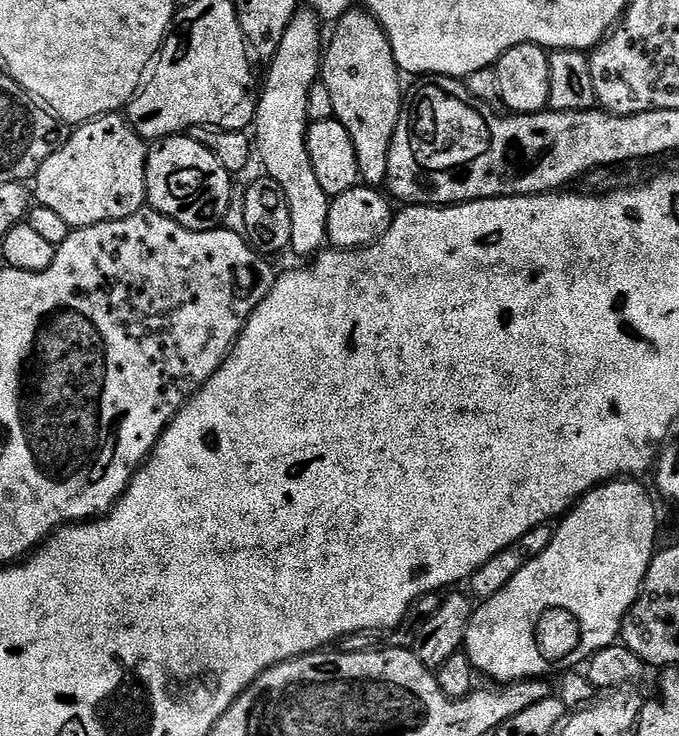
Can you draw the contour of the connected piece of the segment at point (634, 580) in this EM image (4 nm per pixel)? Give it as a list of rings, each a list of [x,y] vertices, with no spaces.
[[[621,478],[607,484],[601,484],[600,487],[593,488],[592,491],[586,493],[584,499],[579,501],[572,511],[555,525],[550,546],[546,546],[546,550],[542,550],[542,554],[538,554],[538,558],[534,558],[526,566],[522,566],[522,570],[518,570],[518,574],[514,574],[514,578],[510,578],[508,585],[498,594],[494,594],[494,598],[483,601],[473,611],[470,626],[466,630],[463,651],[467,652],[470,662],[476,667],[476,671],[481,677],[489,676],[492,679],[489,681],[500,686],[512,684],[515,680],[552,678],[557,674],[579,669],[581,665],[591,660],[597,652],[617,643],[620,627],[624,624],[624,616],[634,606],[642,582],[646,578],[646,570],[658,551],[658,543],[656,544],[656,504],[652,501],[653,493],[651,491],[648,493],[640,483],[641,481],[636,478]]]

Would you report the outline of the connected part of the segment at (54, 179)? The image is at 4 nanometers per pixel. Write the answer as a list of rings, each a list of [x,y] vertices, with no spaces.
[[[113,114],[111,116],[100,116],[96,120],[89,120],[87,124],[81,124],[75,129],[76,132],[72,137],[65,139],[60,147],[56,149],[54,154],[50,154],[50,158],[46,158],[46,162],[42,162],[42,166],[36,171],[34,177],[34,200],[36,204],[46,206],[46,210],[54,210],[66,223],[69,229],[89,228],[95,224],[102,222],[110,222],[111,220],[121,220],[127,216],[132,216],[135,212],[141,211],[145,207],[148,191],[146,190],[146,162],[148,161],[149,145],[143,138],[132,129],[131,124],[123,115]]]

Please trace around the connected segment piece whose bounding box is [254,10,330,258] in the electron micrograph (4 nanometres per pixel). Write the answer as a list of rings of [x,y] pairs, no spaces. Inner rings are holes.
[[[311,10],[297,12],[290,26],[286,26],[286,34],[282,34],[282,46],[273,54],[267,65],[268,77],[262,80],[264,93],[261,91],[256,106],[254,121],[254,152],[264,163],[263,171],[286,194],[286,202],[290,206],[290,248],[304,258],[312,258],[325,247],[328,239],[326,230],[326,214],[328,213],[329,197],[326,190],[322,190],[322,182],[314,174],[314,166],[308,149],[308,129],[310,121],[306,102],[310,98],[310,86],[314,86],[322,76],[322,40],[320,44],[321,19]]]

